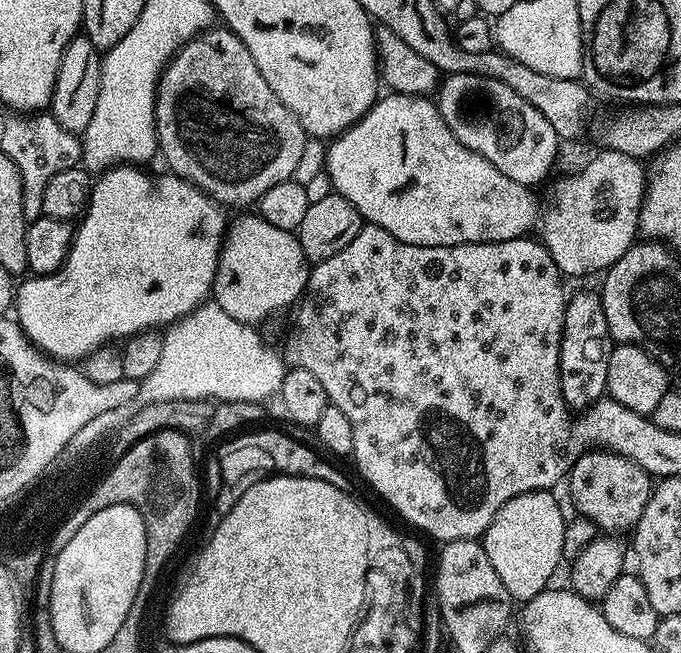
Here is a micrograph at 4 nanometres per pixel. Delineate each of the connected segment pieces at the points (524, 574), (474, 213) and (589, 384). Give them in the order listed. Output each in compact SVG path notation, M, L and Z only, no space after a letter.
M551 491L518 494L494 514L490 526L484 531L482 543L490 566L498 574L502 586L516 602L533 600L549 587L556 567L564 560L562 538L566 515Z
M384 94L357 124L331 141L328 176L335 195L346 198L367 223L394 234L398 242L445 248L455 244L493 244L519 240L540 220L540 204L529 185L506 178L482 154L462 146L446 126L439 107L431 99L406 94Z
M599 291L576 292L567 297L560 343L560 385L562 398L573 413L579 414L592 404L605 399L610 374L610 354L614 347L606 326L606 314Z

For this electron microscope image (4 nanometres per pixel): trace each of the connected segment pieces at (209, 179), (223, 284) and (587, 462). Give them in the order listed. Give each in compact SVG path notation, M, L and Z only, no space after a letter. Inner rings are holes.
M216 26L201 32L190 43L183 44L171 61L164 65L164 73L156 83L156 143L159 155L161 157L164 155L165 162L172 167L169 169L175 175L190 181L194 187L201 188L209 198L216 201L217 205L250 203L253 205L266 194L266 190L293 179L297 175L295 172L299 170L300 163L304 160L304 140L306 141L306 133L298 118L294 118L294 114L286 110L278 94L270 90L270 82L266 82L266 78L262 78L262 70L254 66L254 58L250 58L250 50L246 50L244 43L234 33L229 32L227 27Z
M259 214L240 216L229 226L225 236L223 233L216 258L211 299L238 323L260 326L267 316L272 316L275 312L290 307L292 303L293 307L303 297L304 288L308 284L309 271L310 262L302 250L300 237L295 231L274 226Z
M589 450L579 456L567 473L567 484L575 511L590 518L590 522L594 522L604 534L621 534L635 529L654 487L648 473L634 461L607 450Z

